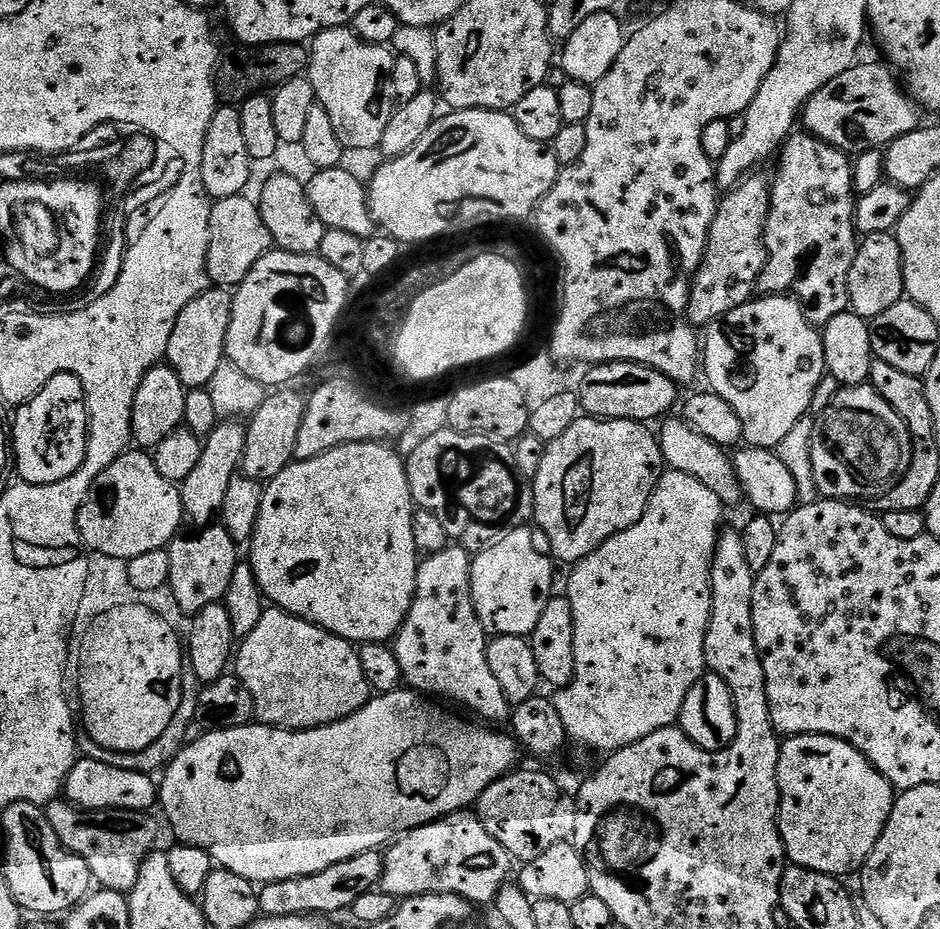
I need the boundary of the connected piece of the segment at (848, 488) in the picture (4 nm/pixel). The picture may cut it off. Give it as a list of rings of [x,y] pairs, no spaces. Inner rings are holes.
[[[844,386],[830,410],[818,417],[812,439],[812,461],[814,482],[821,497],[849,502],[875,501],[894,490],[910,470],[912,435],[906,422],[875,388]]]

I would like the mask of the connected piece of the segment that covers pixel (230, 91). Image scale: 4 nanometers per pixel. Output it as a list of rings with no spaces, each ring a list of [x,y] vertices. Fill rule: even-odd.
[[[262,44],[236,46],[233,52],[219,57],[214,73],[216,95],[225,105],[239,106],[252,96],[267,93],[305,75],[308,71],[309,49],[304,44]]]

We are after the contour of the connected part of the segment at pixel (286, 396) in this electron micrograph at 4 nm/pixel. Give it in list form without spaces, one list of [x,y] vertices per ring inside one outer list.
[[[276,390],[268,394],[261,408],[247,421],[248,437],[242,472],[252,480],[272,480],[293,463],[294,442],[298,442],[298,430],[302,427],[306,400],[303,395],[300,397],[298,393],[288,391],[292,390]]]

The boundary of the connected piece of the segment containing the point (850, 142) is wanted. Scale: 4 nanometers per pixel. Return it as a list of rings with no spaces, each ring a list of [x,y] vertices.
[[[857,63],[838,78],[826,82],[818,94],[808,99],[802,113],[811,135],[849,154],[887,149],[898,138],[921,127],[921,109],[908,95],[901,77],[887,63]]]

